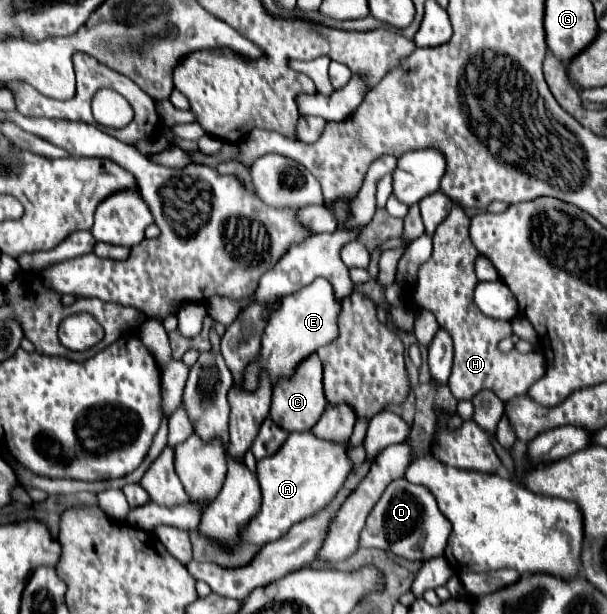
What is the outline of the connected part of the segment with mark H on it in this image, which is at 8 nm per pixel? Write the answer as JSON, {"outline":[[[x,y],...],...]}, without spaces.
{"outline":[[[452,201],[452,209],[434,231],[434,251],[426,263],[420,265],[416,283],[408,289],[408,297],[418,309],[430,311],[438,325],[448,331],[454,343],[454,365],[448,387],[452,395],[462,399],[472,399],[478,391],[492,390],[496,397],[504,403],[510,399],[524,395],[534,381],[538,381],[546,373],[546,360],[541,352],[518,353],[508,351],[502,353],[498,349],[498,341],[512,333],[508,321],[494,321],[480,313],[474,303],[474,287],[478,283],[474,273],[474,261],[478,257],[478,249],[470,241],[470,217],[464,207]]]}

